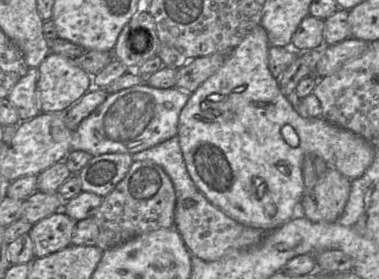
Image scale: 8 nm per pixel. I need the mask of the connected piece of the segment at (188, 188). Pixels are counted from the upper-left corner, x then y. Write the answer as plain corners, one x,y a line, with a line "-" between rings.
178,136
132,155
134,161
151,160
163,168
174,185
176,200
190,198
198,190
186,167

